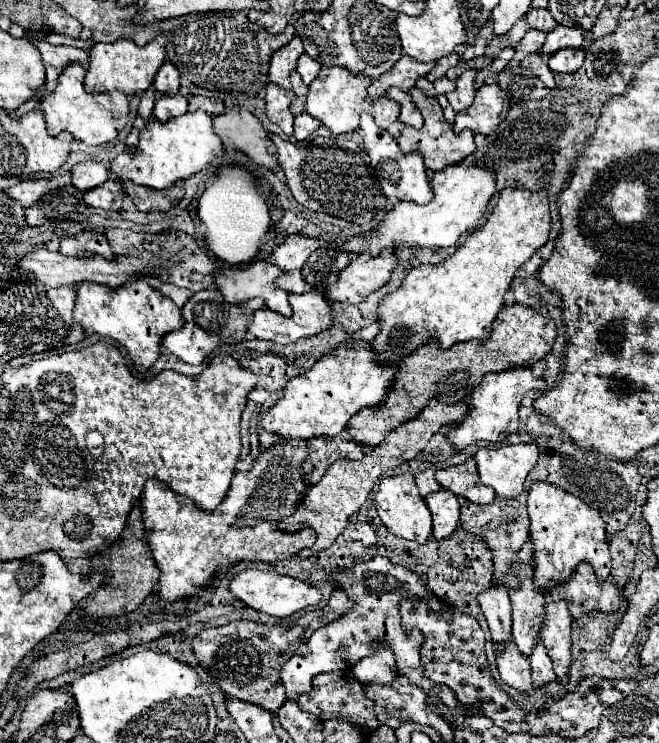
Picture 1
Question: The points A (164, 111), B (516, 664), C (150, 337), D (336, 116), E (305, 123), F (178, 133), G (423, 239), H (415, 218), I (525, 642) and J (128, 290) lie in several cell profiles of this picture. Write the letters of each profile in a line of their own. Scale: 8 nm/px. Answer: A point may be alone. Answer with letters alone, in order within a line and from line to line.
A
B
C J
D
E
F
G H
I

